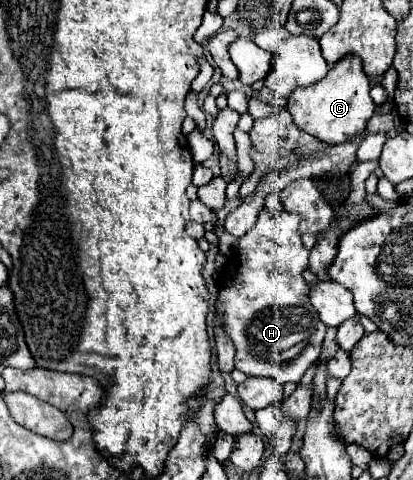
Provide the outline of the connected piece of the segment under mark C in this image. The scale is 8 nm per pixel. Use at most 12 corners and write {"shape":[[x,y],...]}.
{"shape":[[358,57],[294,89],[288,111],[330,145],[362,133],[376,111]]}

